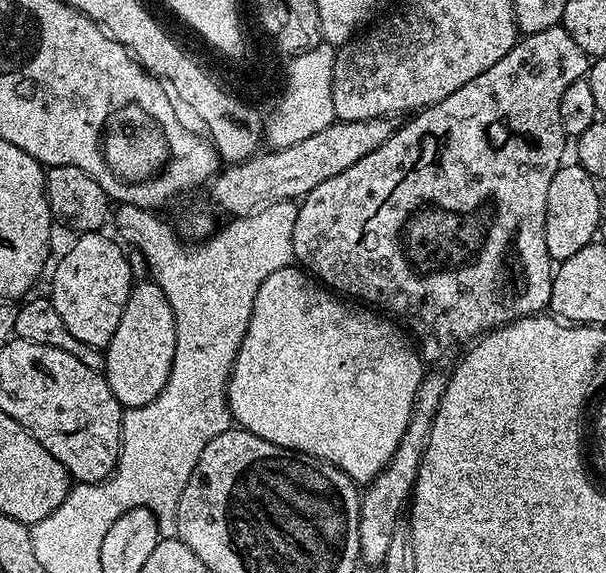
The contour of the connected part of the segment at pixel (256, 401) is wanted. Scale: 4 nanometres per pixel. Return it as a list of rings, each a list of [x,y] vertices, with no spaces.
[[[300,266],[284,267],[275,269],[275,273],[271,273],[271,277],[263,281],[263,285],[259,285],[259,293],[255,293],[247,333],[239,345],[239,353],[235,357],[233,368],[229,370],[229,413],[232,422],[240,430],[249,431],[255,437],[263,437],[263,441],[271,441],[271,445],[279,445],[283,449],[291,449],[301,455],[310,455],[327,461],[343,473],[347,473],[347,477],[351,477],[354,483],[368,485],[387,465],[387,461],[391,461],[391,453],[399,449],[399,441],[404,431],[407,430],[407,421],[411,421],[415,397],[419,393],[426,370],[426,364],[418,348],[410,342],[406,332],[392,318],[368,306],[346,301],[340,294],[322,285],[310,272]]]

